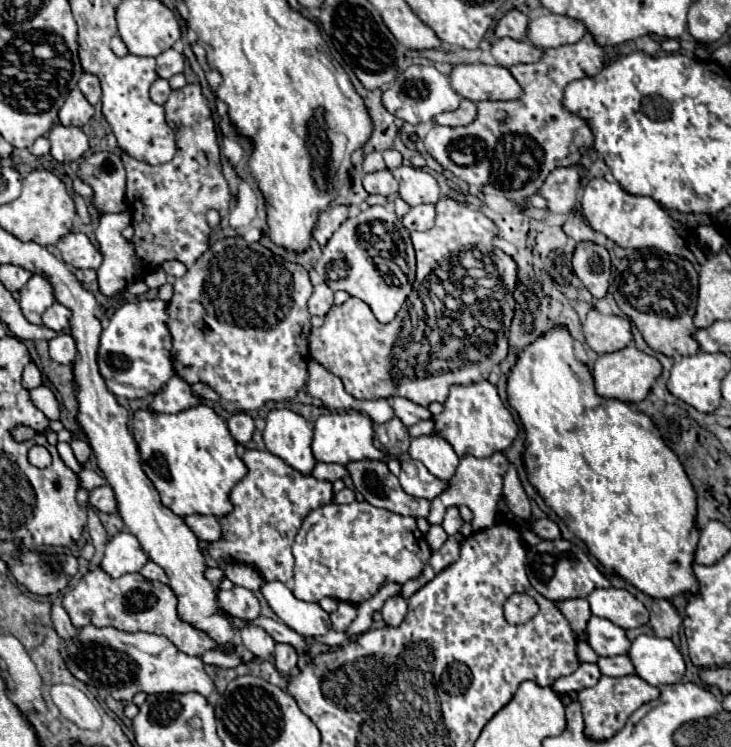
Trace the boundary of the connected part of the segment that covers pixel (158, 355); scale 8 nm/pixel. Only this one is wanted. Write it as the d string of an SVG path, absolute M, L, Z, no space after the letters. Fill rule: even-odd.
M141 300L123 304L101 332L97 362L101 376L111 394L121 398L143 398L157 394L175 374L171 364L171 334L163 316L167 304L163 300Z

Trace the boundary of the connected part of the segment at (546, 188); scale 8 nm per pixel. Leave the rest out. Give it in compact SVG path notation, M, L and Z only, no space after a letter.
M579 166L557 168L547 176L539 194L547 200L547 208L557 214L569 214L577 202Z

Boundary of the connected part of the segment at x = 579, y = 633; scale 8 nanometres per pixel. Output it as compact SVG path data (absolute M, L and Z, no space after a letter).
M573 598L573 600L559 600L555 604L561 610L561 614L567 618L567 622L569 622L573 634L577 636L577 640L585 640L587 620L591 618L591 608L589 608L587 600Z

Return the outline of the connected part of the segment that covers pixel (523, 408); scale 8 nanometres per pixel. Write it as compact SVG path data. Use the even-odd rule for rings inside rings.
M553 328L551 332L547 332L547 336L541 336L539 340L535 340L535 344L529 344L523 350L523 356L519 356L515 368L511 370L507 394L509 394L511 408L515 408L515 412L519 414L519 418L523 422L523 430L525 430L523 462L525 462L529 482L537 488L537 492L545 500L545 504L569 526L569 530L577 538L581 538L585 542L589 552L603 564L603 568L607 572L611 572L611 574L617 574L617 576L625 578L629 584L633 584L635 588L639 588L643 594L647 594L651 598L673 600L679 594L697 594L699 584L697 584L697 578L695 578L695 574L691 570L693 558L695 558L695 548L697 548L699 542L699 530L695 527L697 494L695 494L695 490L693 490L693 486L691 486L691 482L689 482L679 458L675 456L675 452L671 448L667 448L667 444L663 442L663 438L661 438L657 426L651 422L651 418L645 416L639 410L633 410L625 402L607 400L607 398L601 398L595 392L593 376L591 376L591 372L589 372L589 368L585 364L577 362L575 354L573 354L573 338L565 328Z

